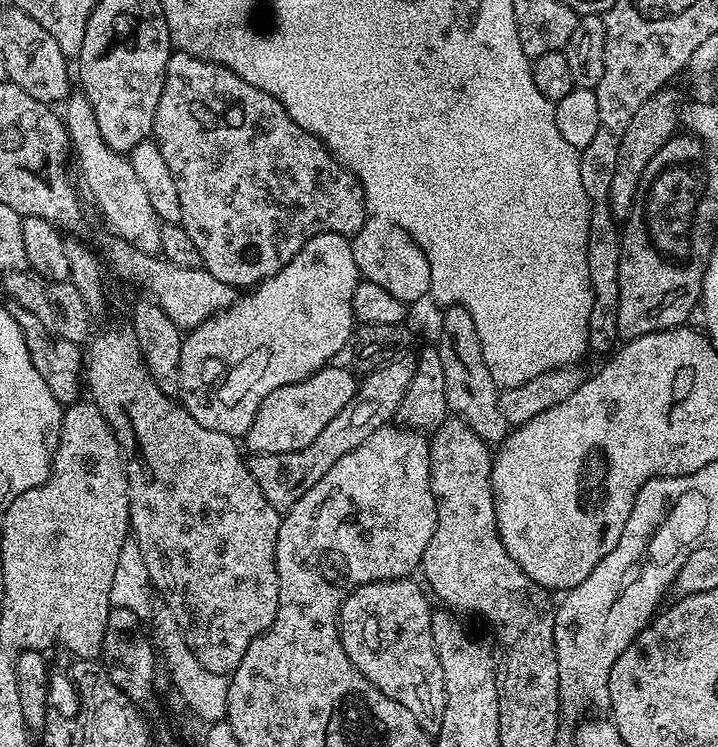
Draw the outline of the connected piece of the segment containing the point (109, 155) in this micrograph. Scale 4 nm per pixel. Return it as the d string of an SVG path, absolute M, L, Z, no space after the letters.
M73 91L63 101L62 117L71 140L71 155L80 159L84 184L92 191L105 222L116 231L113 233L119 239L125 240L130 246L146 253L159 253L162 221L158 214L154 214L154 206L150 206L150 197L146 195L138 174L134 174L131 159L125 153L115 152L110 150L110 146L106 146L106 138L102 138L102 130L98 130L98 118L94 118L94 106L90 106L83 91Z

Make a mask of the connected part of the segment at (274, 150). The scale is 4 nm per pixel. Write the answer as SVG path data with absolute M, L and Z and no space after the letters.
M176 50L168 60L168 69L164 75L162 86L162 98L158 98L158 110L154 114L154 126L152 136L157 146L162 150L162 158L166 158L166 166L170 166L170 174L174 174L174 182L178 186L178 202L182 202L182 214L180 223L184 225L186 234L190 234L190 242L198 246L198 254L202 268L236 290L248 290L260 283L261 280L270 278L282 270L302 250L302 246L310 238L314 238L319 232L333 232L339 236L349 238L355 236L358 230L362 230L366 213L364 211L364 191L360 184L335 158L332 157L327 146L316 136L311 136L266 90L258 90L258 86L250 86L238 74L234 74L226 66L215 64L209 60L199 60L197 56L191 56L185 52Z

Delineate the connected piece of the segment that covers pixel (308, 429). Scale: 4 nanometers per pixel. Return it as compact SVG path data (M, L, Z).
M336 367L319 368L308 380L270 390L270 394L262 398L262 406L258 406L258 414L254 414L254 422L246 433L247 451L258 456L277 456L310 446L310 442L326 430L330 418L338 415L358 396L358 380L346 369Z

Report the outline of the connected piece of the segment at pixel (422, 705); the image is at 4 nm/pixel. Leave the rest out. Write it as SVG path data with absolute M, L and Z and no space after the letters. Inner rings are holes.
M405 578L403 580L386 580L383 584L364 584L361 588L357 588L355 592L351 592L349 596L344 599L344 604L340 607L338 623L340 626L340 641L342 642L342 646L346 650L346 654L351 656L354 666L358 671L361 672L379 692L386 694L386 698L394 698L394 702L411 708L412 711L417 714L428 714L431 713L428 712L431 708L436 708L435 710L443 709L444 675L442 674L442 666L438 662L438 654L434 646L434 634L432 633L432 613L434 608L433 605L428 605L429 597L427 595L424 597L423 594L420 593L421 585L419 583L416 585L414 581L415 579ZM364 640L372 640L372 645L370 645L369 648L364 648Z

